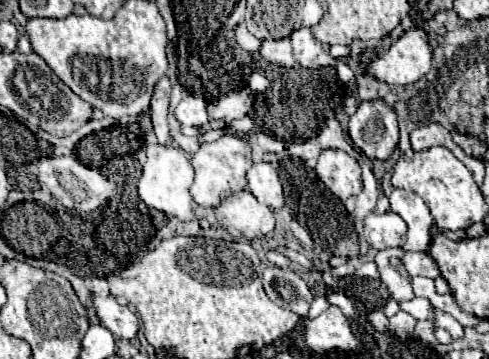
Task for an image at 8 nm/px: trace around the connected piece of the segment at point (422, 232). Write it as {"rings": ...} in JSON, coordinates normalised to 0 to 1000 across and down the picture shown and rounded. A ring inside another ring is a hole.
{"rings":[[[806,524],[798,540],[798,579],[802,591],[818,596],[826,618],[834,624],[834,669],[826,680],[830,702],[875,702],[879,691],[879,630],[883,630],[883,596],[871,574],[871,563],[843,529]]]}

